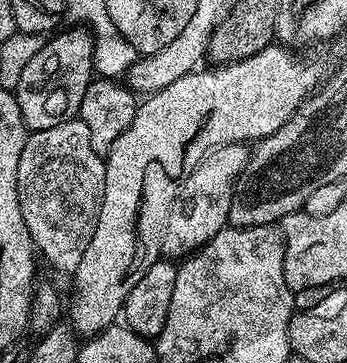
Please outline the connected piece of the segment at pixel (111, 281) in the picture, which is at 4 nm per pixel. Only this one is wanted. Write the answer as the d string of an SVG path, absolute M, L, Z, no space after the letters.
M270 45L244 60L211 65L208 71L196 69L185 73L185 77L177 77L177 81L146 96L136 106L129 129L113 141L105 156L105 189L97 229L93 229L93 241L89 241L89 249L85 249L85 257L81 257L81 265L77 265L73 273L75 292L71 295L69 326L76 336L99 335L112 326L120 318L133 285L137 285L145 269L161 257L167 220L171 206L179 197L179 185L185 178L185 168L197 166L215 147L226 143L247 145L277 133L277 129L281 129L281 125L285 125L285 121L289 121L295 110L322 84L325 78L322 65L311 59L302 59L299 55L302 54L286 45Z

